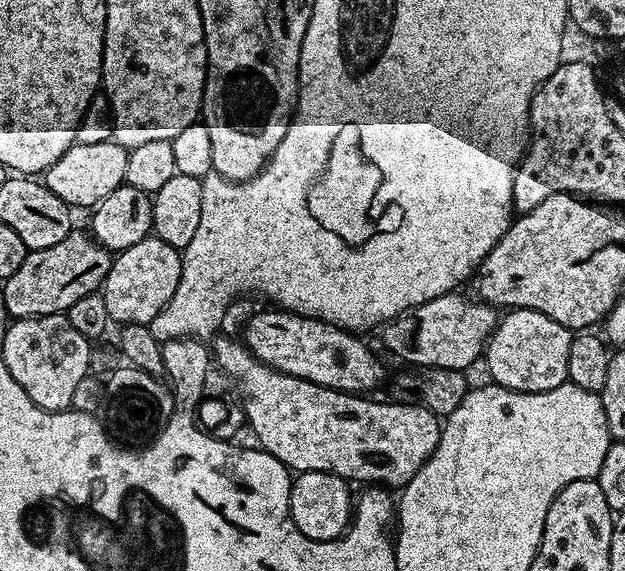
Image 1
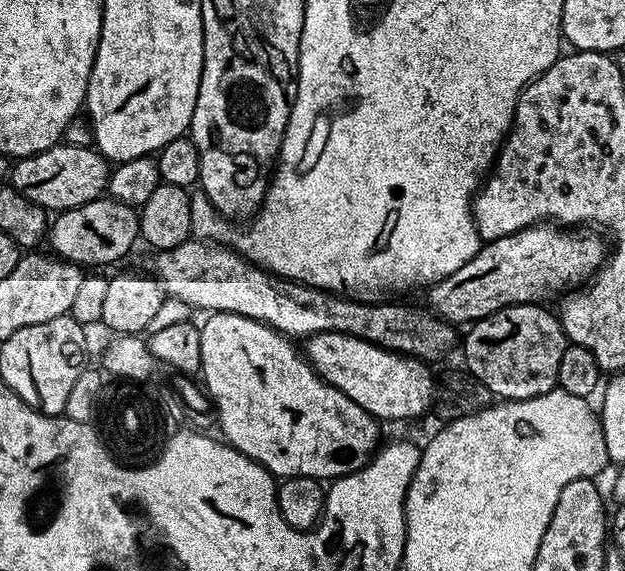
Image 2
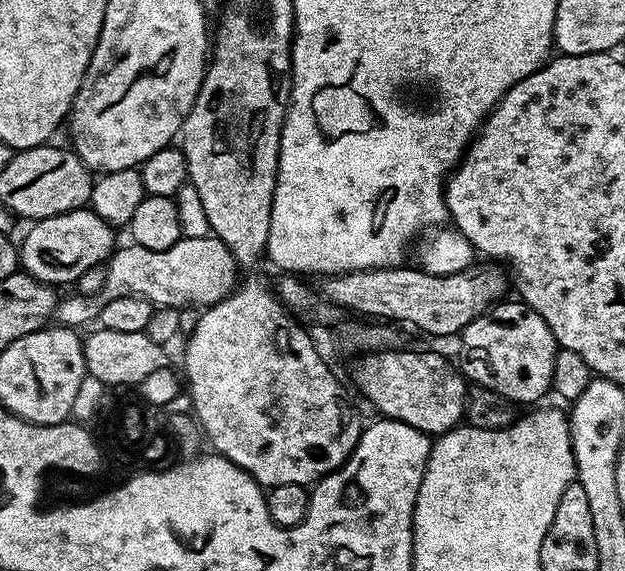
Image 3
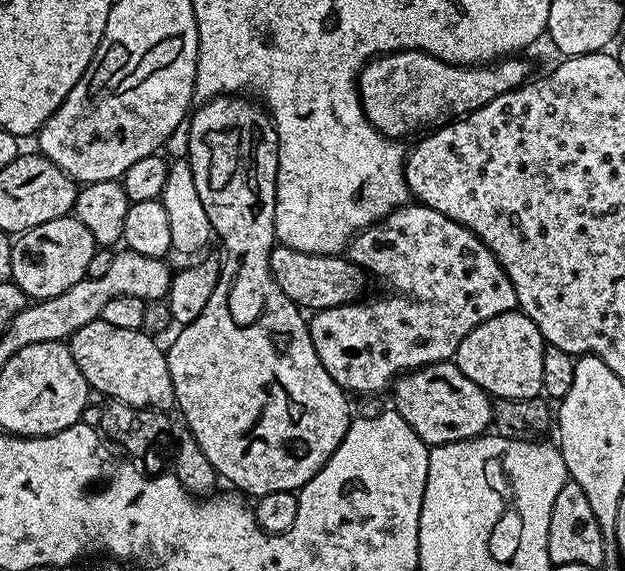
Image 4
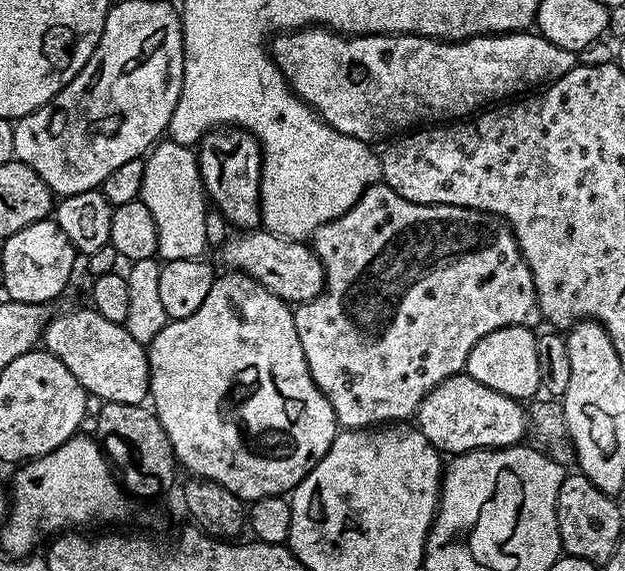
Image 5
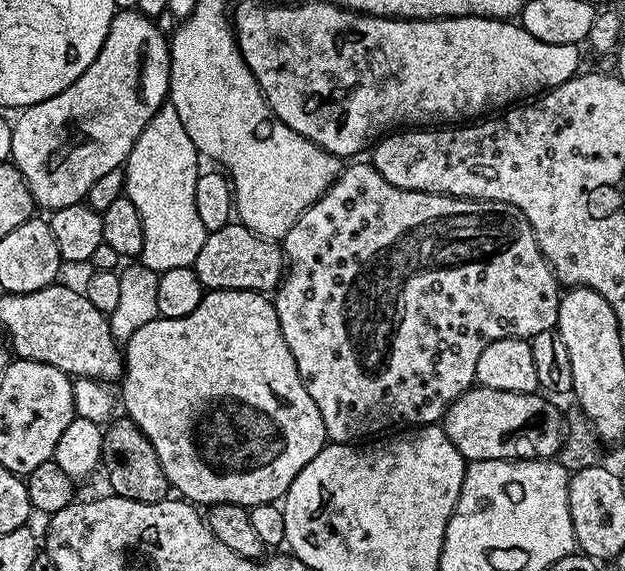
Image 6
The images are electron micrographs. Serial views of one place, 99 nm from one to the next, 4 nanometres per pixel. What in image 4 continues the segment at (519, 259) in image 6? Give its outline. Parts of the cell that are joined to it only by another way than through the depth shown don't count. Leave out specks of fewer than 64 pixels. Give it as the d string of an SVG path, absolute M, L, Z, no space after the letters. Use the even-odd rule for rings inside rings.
M419 202L395 208L377 224L353 236L347 245L346 256L365 273L372 275L373 272L402 295L413 296L417 300L407 300L404 296L365 299L363 302L324 308L311 317L308 333L314 342L314 350L318 350L322 366L326 366L326 374L330 374L330 378L334 378L334 382L338 382L338 386L349 394L391 389L394 381L405 372L451 361L462 338L466 338L474 326L517 307L514 286L487 245L465 224L454 222L446 218L446 214L438 214L438 210L430 210Z

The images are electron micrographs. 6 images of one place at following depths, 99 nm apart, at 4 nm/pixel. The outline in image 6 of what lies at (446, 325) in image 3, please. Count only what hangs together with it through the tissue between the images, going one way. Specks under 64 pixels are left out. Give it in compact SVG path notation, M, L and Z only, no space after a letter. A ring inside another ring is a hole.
M229 222L207 233L194 265L204 290L238 290L239 292L275 293L284 279L284 249L275 240L254 234L246 225Z

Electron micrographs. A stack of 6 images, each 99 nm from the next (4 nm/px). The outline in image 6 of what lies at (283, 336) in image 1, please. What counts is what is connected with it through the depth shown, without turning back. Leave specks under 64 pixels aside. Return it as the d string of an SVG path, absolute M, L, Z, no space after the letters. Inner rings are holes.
M473 386L463 392L444 413L442 427L444 433L454 442L454 446L464 456L465 461L473 460L547 460L559 453L560 445L566 439L566 420L551 404L551 399L536 392L511 392Z

